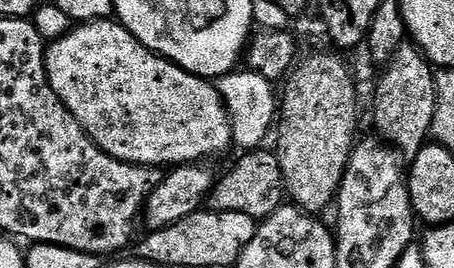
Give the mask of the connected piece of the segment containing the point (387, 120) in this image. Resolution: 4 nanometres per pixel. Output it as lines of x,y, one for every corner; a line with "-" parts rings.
404,44
390,61
385,63
384,69
377,75
374,88
372,109
374,108
374,126
378,129
377,137
382,142
396,149
403,159
413,160
420,152
420,148
427,145
434,129
436,104
438,103
438,80
435,67
429,58
413,44

